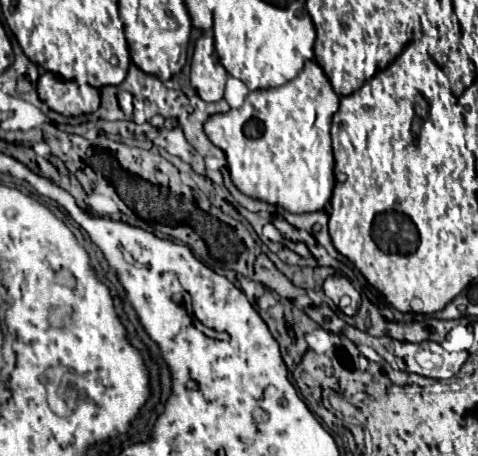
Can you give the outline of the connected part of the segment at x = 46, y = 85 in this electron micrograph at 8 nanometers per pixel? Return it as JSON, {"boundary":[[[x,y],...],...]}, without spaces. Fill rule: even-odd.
{"boundary":[[[44,73],[38,79],[38,97],[52,111],[78,117],[94,113],[100,107],[100,91],[90,85],[78,85],[76,81],[64,81],[54,73]]]}

